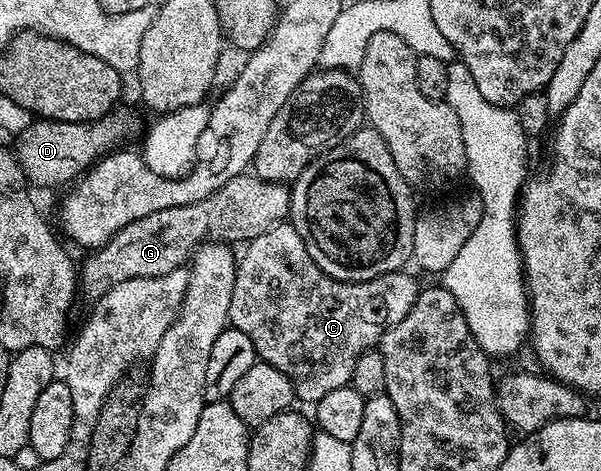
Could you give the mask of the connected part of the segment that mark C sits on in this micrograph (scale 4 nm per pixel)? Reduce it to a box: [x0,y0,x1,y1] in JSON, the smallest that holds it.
[228,224,418,404]

